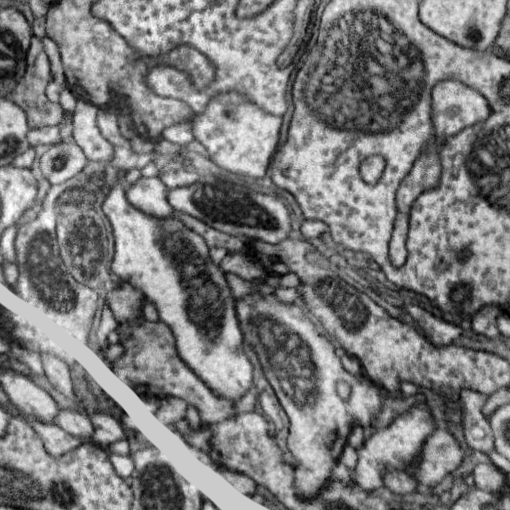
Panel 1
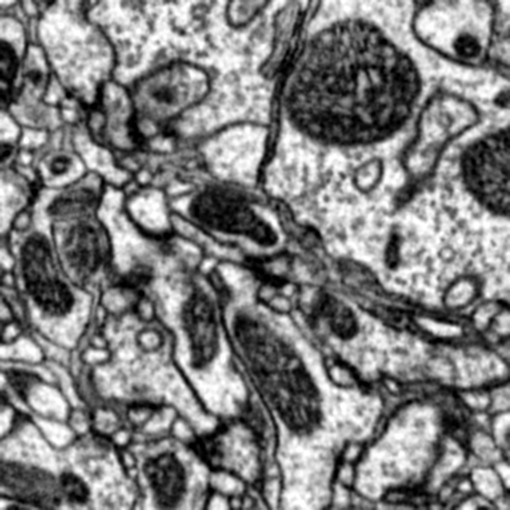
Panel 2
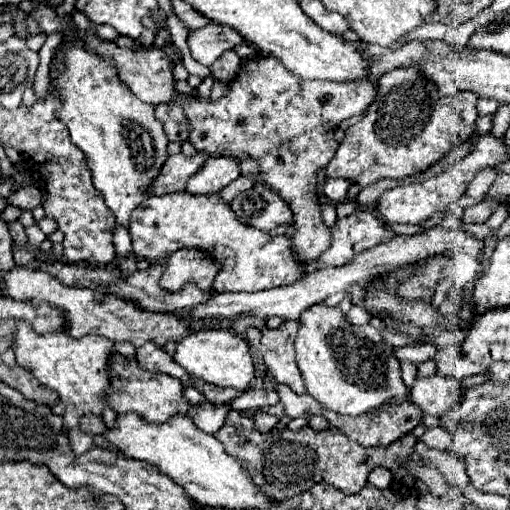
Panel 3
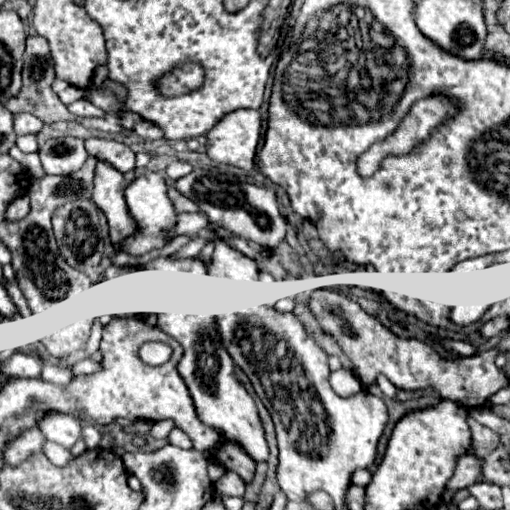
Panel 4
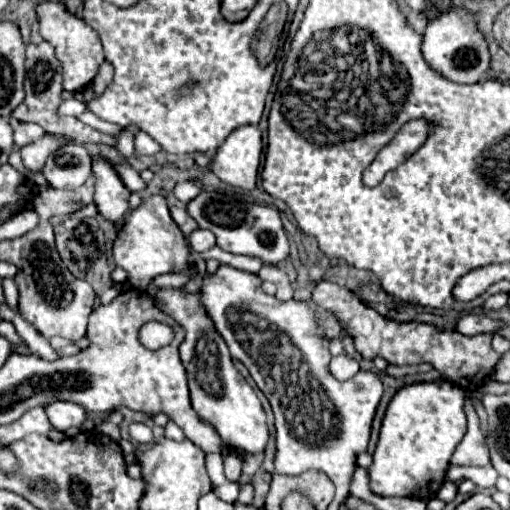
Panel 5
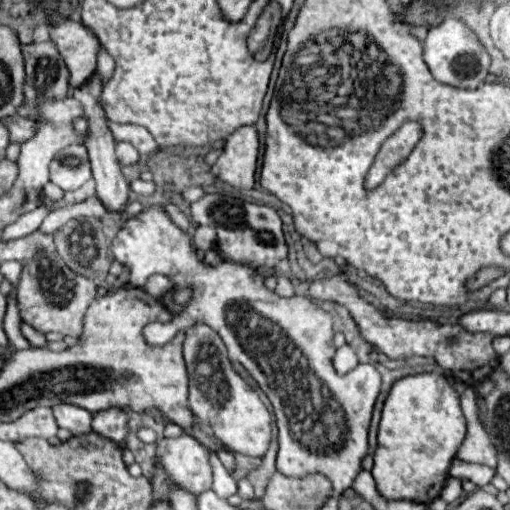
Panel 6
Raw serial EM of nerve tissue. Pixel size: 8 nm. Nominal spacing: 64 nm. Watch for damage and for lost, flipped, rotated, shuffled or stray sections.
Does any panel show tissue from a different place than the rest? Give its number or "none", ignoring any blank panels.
3

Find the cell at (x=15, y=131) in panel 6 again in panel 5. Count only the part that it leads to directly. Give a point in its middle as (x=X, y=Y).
(x=24, y=134)

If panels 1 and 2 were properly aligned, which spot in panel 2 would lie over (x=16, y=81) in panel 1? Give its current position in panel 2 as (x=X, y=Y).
(x=11, y=87)

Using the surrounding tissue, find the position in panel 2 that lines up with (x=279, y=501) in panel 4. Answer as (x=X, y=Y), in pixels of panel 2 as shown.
(x=276, y=486)

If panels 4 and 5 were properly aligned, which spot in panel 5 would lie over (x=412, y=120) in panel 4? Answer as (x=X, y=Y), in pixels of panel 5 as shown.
(x=414, y=132)

